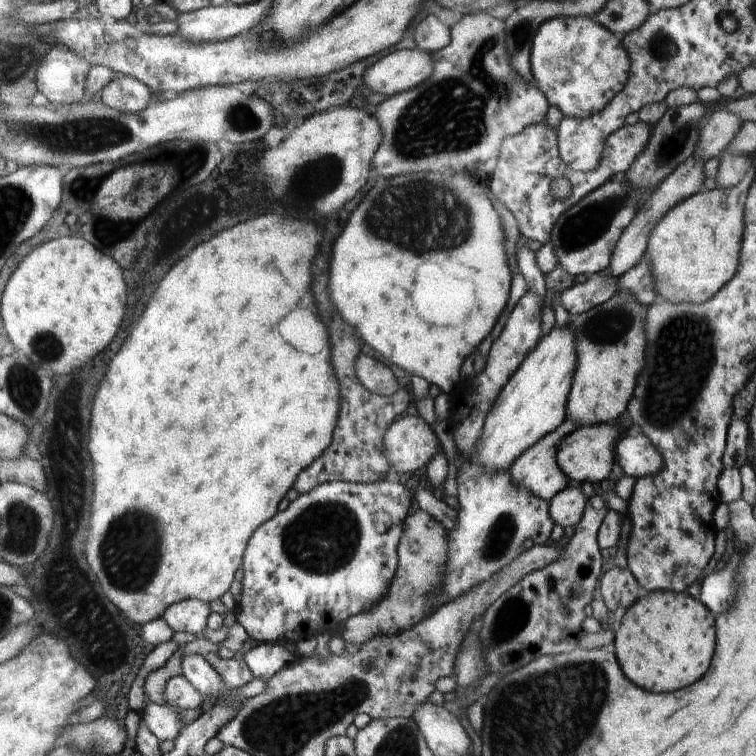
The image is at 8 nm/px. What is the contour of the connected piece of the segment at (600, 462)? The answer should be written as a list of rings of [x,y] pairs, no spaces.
[[[617,421],[609,424],[582,425],[573,430],[564,440],[557,444],[556,462],[560,470],[570,478],[570,483],[584,482],[596,483],[608,478],[612,468],[616,465],[616,444],[622,436],[631,433],[632,430],[620,426]]]

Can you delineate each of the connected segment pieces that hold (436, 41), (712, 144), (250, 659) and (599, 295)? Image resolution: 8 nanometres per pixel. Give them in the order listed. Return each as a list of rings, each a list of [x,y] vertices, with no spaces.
[[[430,14],[416,24],[414,40],[417,49],[421,49],[428,54],[434,53],[445,48],[451,42],[451,29],[438,17]]]
[[[728,110],[714,112],[700,132],[700,140],[696,144],[695,154],[708,161],[720,157],[728,144],[739,132],[746,118],[738,118]]]
[[[264,643],[252,648],[246,647],[242,660],[253,678],[267,682],[275,673],[294,663],[297,658],[296,654],[288,652],[280,644]]]
[[[602,270],[588,277],[588,280],[582,284],[574,283],[571,288],[560,293],[560,302],[553,303],[554,309],[560,305],[568,310],[568,315],[575,317],[595,308],[598,304],[610,300],[617,292],[618,280],[622,276],[614,278],[610,276],[610,272]]]

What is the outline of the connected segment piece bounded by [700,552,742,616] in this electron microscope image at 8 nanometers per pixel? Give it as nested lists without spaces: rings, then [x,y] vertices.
[[[734,552],[732,557],[726,557],[726,566],[721,572],[712,572],[704,578],[701,586],[700,598],[704,606],[714,614],[720,616],[732,608],[736,590],[734,590],[734,572],[738,570],[738,562],[742,558],[742,553]]]

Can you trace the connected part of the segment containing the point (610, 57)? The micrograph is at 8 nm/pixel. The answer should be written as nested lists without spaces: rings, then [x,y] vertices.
[[[560,16],[546,20],[535,33],[530,63],[535,86],[544,94],[549,106],[557,107],[563,118],[584,120],[602,112],[610,100],[622,92],[629,72],[629,57],[622,42],[613,33],[602,27],[594,18]]]

